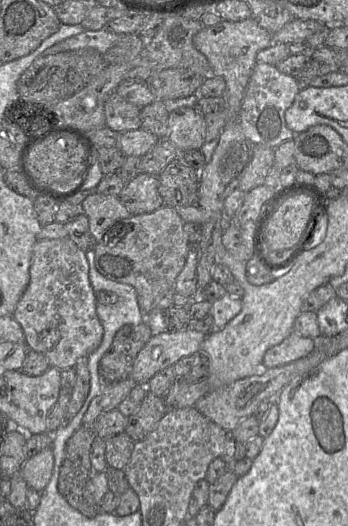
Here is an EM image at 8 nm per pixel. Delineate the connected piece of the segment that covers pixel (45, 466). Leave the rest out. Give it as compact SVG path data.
M48 447L36 455L27 458L20 468L20 473L29 488L42 492L48 485L54 468L54 455Z

